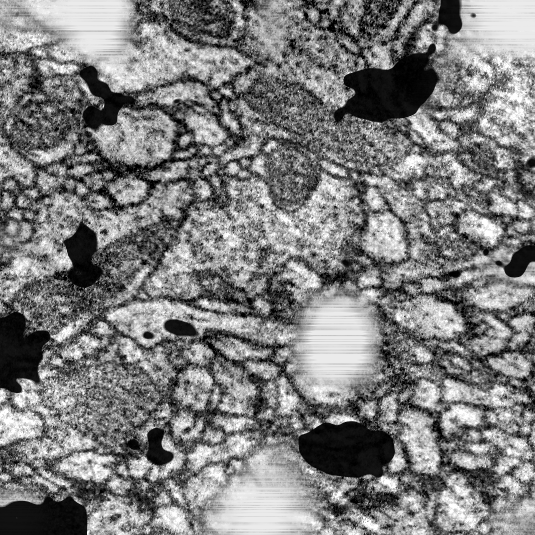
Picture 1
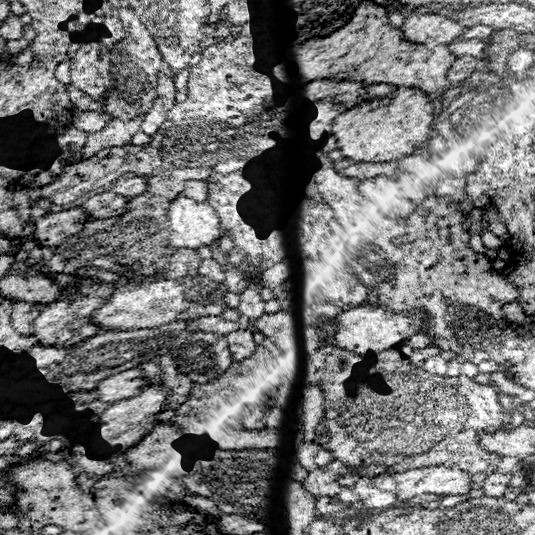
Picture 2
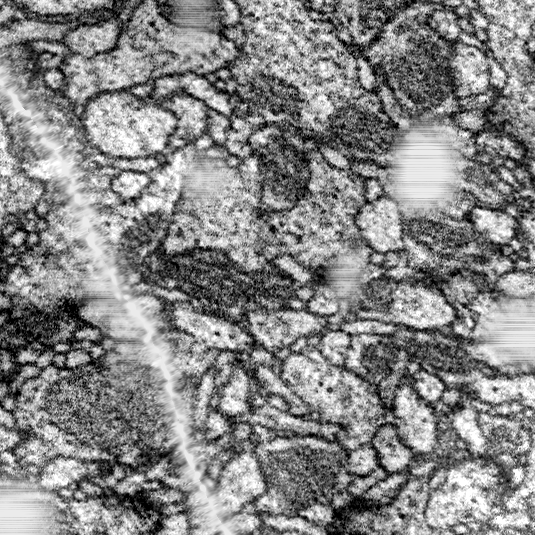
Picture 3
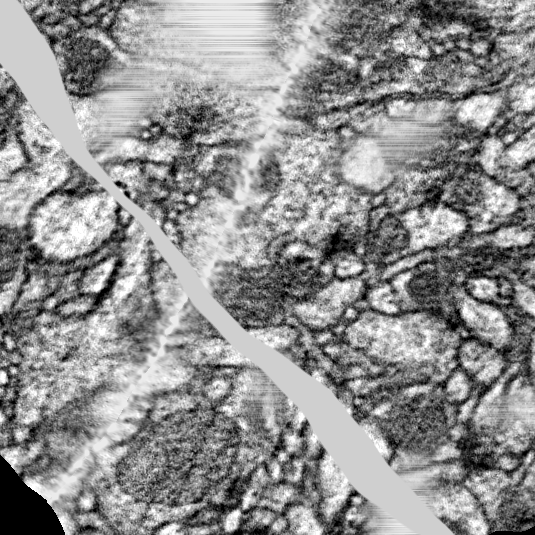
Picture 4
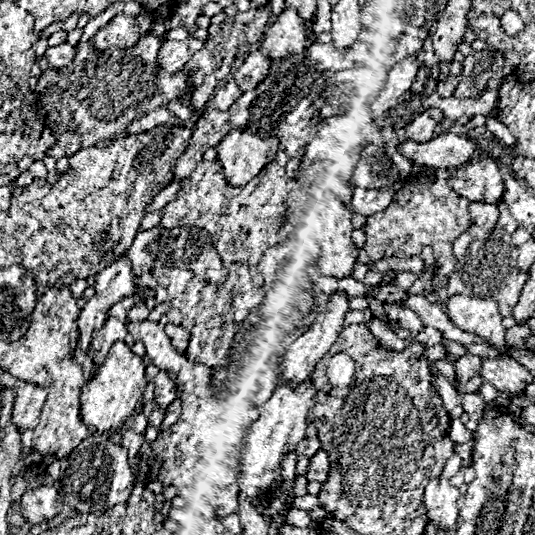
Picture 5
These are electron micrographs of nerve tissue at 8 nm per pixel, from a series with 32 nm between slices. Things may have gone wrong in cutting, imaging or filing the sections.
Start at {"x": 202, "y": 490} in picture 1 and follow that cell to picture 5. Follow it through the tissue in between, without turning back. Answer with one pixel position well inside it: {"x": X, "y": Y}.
{"x": 508, "y": 375}

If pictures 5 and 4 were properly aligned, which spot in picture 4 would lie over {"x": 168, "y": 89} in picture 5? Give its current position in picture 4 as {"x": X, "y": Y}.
{"x": 377, "y": 56}

